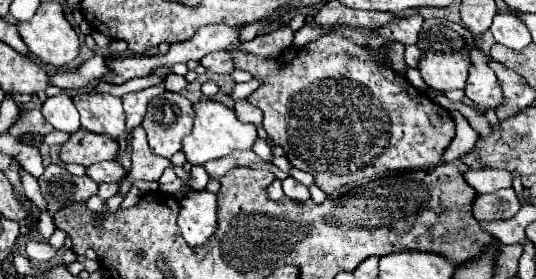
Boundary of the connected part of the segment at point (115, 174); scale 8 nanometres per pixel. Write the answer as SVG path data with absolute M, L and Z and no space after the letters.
M107 161L107 163L87 167L87 175L97 183L115 183L127 175L127 169L117 161Z

